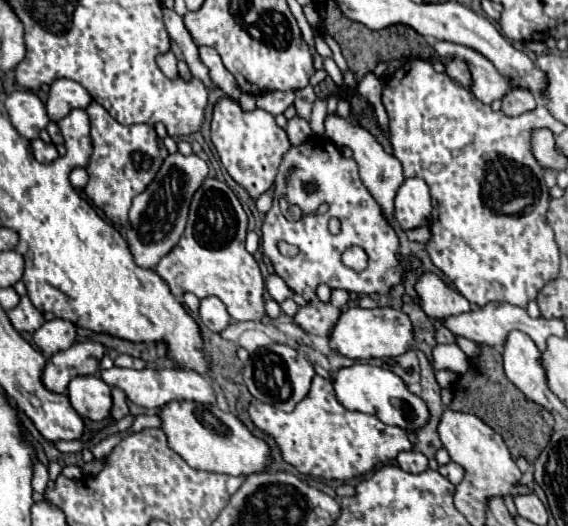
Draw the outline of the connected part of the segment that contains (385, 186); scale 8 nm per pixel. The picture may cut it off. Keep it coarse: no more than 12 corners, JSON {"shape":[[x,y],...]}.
{"shape":[[327,116],[325,136],[349,146],[361,182],[389,220],[401,162],[361,126]]}

